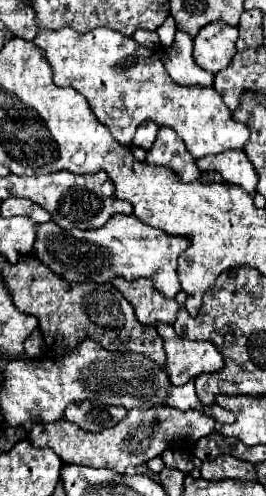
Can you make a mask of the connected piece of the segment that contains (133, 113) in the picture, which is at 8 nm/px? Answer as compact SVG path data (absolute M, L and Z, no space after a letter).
M61 28L41 30L33 42L49 62L53 82L57 86L71 86L83 94L97 120L105 124L113 138L125 146L131 146L133 132L145 120L177 130L195 158L219 154L229 148L245 148L249 142L249 128L231 118L231 110L211 86L185 88L173 82L165 72L159 54L135 44L129 36L109 28L97 28L87 34Z

